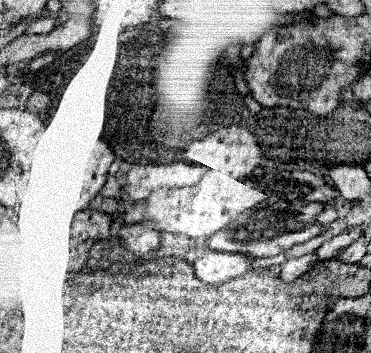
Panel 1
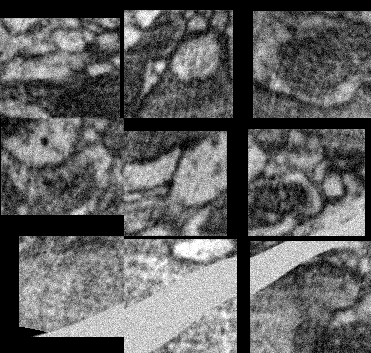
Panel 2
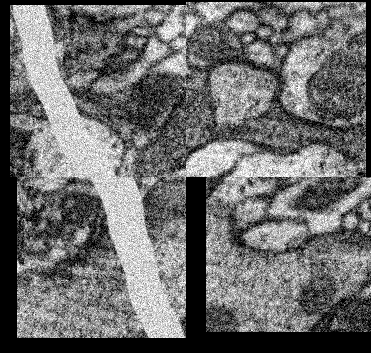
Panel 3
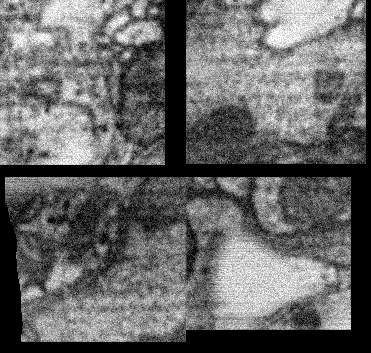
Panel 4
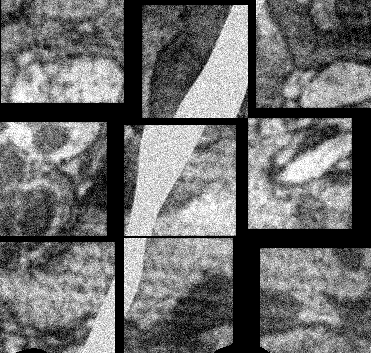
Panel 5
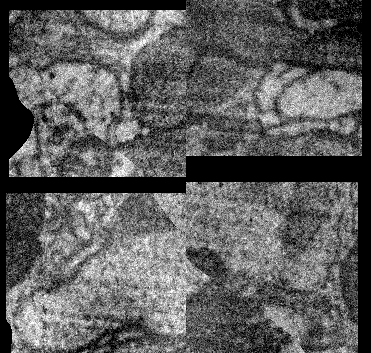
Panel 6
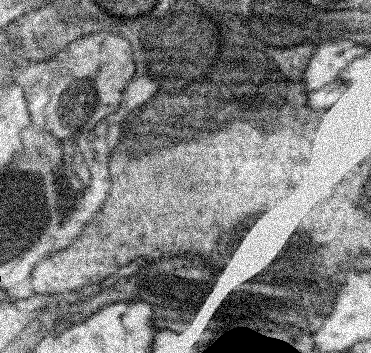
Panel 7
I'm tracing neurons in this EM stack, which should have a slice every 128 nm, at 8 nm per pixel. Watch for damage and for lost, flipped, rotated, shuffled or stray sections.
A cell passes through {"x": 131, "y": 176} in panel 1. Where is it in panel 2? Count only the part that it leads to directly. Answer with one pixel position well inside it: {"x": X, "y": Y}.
{"x": 153, "y": 174}

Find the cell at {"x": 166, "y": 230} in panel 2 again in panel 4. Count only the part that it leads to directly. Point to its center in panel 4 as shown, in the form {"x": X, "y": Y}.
{"x": 267, "y": 13}

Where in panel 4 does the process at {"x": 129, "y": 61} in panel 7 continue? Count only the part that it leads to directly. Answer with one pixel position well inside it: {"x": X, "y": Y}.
{"x": 40, "y": 146}

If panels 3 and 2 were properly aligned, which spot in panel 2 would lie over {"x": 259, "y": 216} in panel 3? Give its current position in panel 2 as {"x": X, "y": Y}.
{"x": 207, "y": 231}

